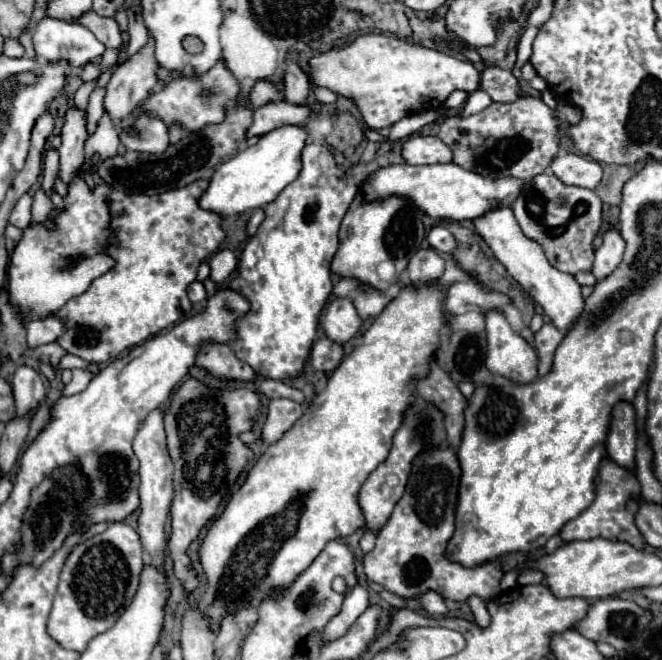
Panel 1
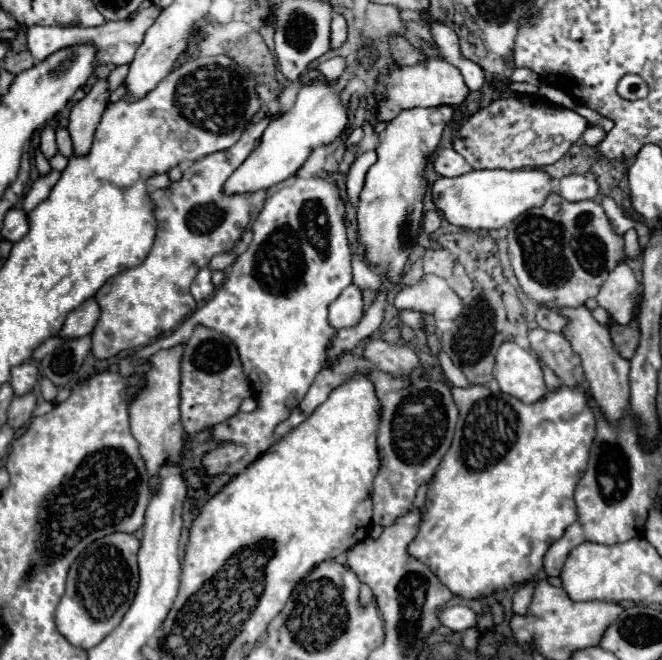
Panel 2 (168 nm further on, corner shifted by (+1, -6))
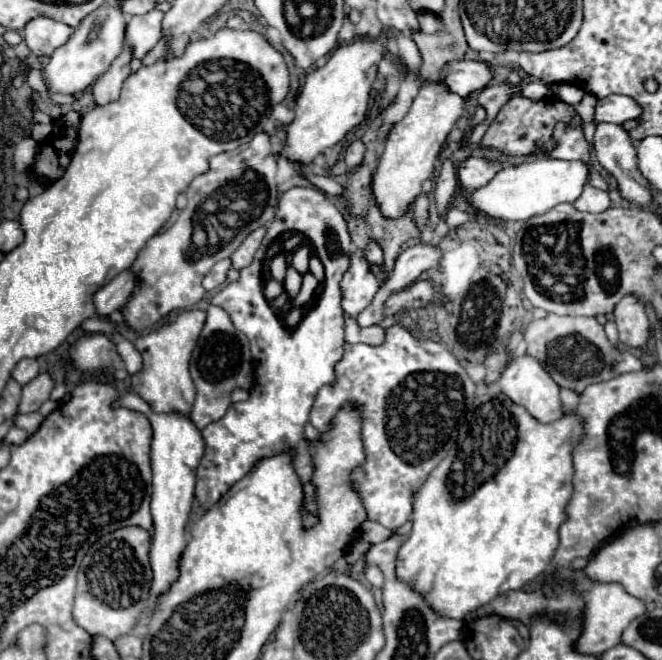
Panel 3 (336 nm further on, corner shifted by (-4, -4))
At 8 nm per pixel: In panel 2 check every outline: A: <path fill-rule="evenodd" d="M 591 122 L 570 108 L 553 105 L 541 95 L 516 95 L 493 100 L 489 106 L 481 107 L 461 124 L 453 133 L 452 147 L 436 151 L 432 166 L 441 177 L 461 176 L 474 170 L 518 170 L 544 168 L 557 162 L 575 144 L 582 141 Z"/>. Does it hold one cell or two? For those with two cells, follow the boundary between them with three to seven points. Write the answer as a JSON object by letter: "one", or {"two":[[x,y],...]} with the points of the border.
{"A":{"two":[[451,147],[463,158],[474,168]]}}

